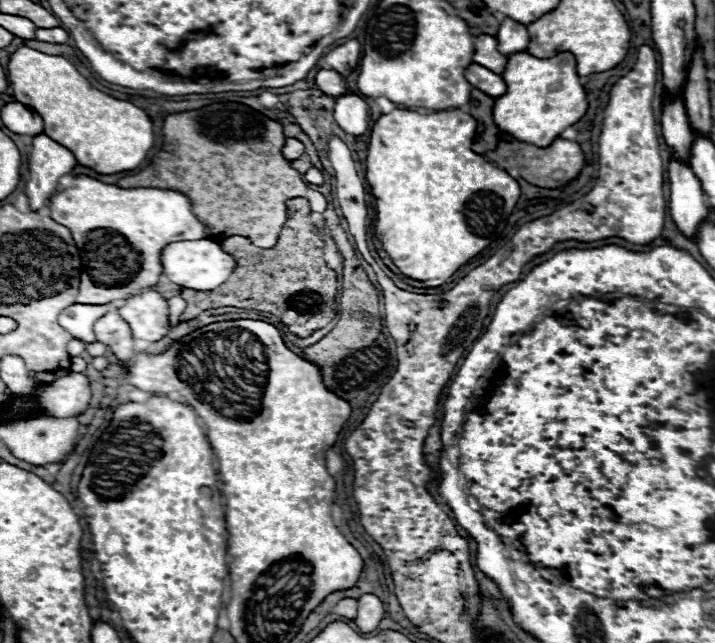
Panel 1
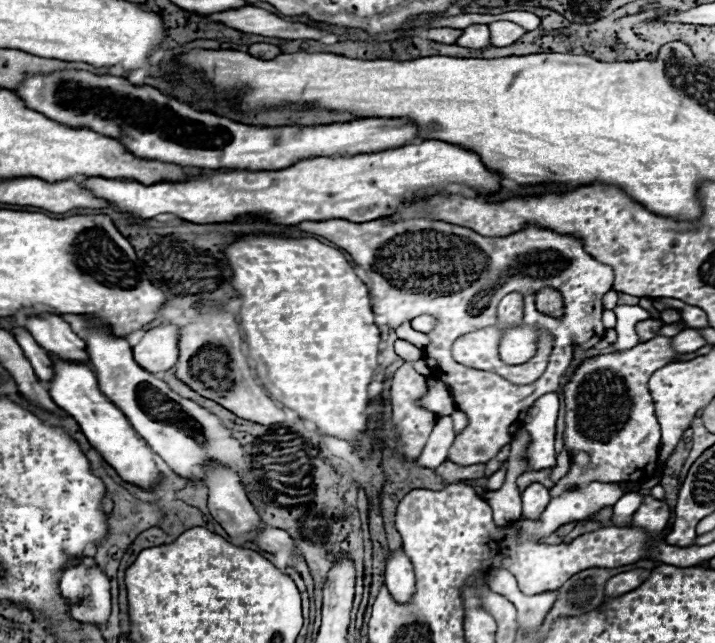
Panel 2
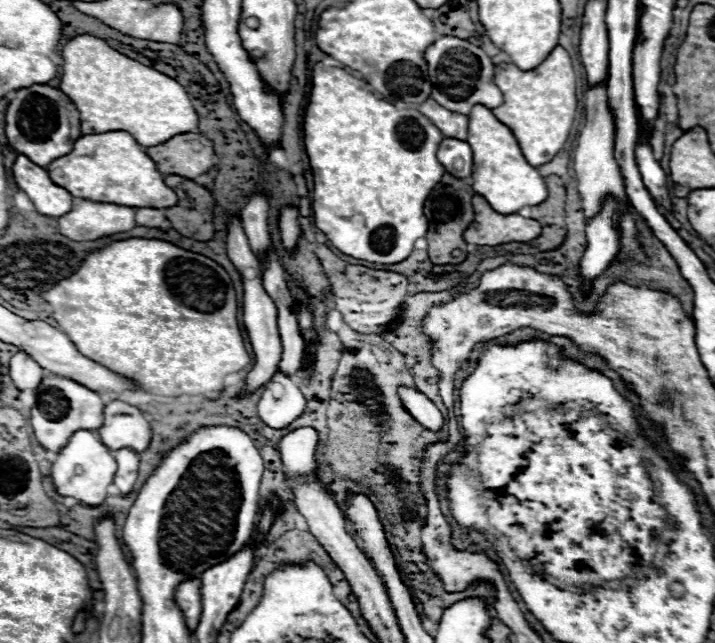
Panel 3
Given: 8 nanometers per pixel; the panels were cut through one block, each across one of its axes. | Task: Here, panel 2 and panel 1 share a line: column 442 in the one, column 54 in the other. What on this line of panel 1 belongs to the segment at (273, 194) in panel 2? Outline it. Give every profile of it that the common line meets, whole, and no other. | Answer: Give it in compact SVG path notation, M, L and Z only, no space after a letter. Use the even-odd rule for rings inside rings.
M46 134L32 136L32 150L28 156L30 180L26 182L26 196L30 210L38 210L48 204L56 190L60 176L70 174L76 166L76 158L68 148L60 146Z

